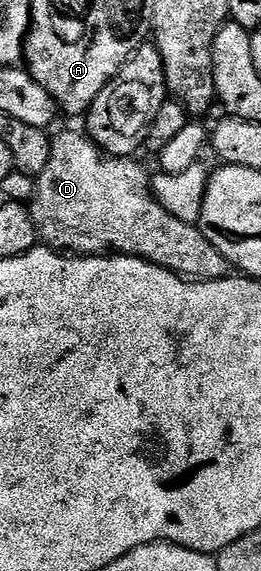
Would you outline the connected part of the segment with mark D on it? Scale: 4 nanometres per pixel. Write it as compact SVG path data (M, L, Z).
M66 130L52 142L50 159L41 174L37 175L38 191L34 194L32 209L34 222L45 245L75 256L93 256L107 252L132 254L147 258L174 274L190 280L224 278L231 273L230 262L220 253L195 223L185 222L165 210L149 189L142 187L142 166L133 157L118 158L97 146L85 133Z

